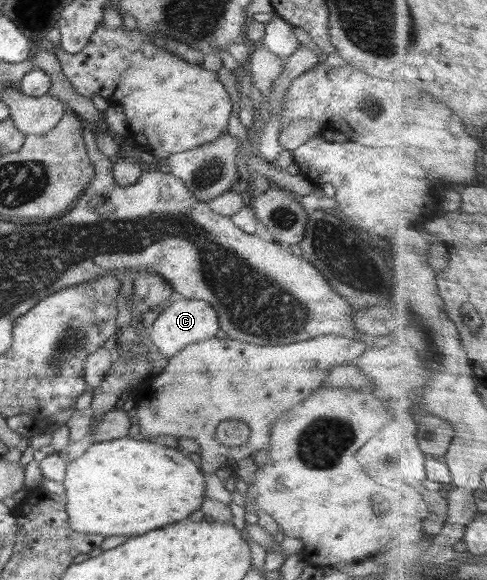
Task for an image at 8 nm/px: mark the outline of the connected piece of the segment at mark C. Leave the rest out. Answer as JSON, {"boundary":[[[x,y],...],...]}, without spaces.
{"boundary":[[[175,296],[170,306],[156,318],[148,334],[158,352],[168,359],[176,356],[184,346],[221,335],[220,330],[216,312],[208,302]]]}

